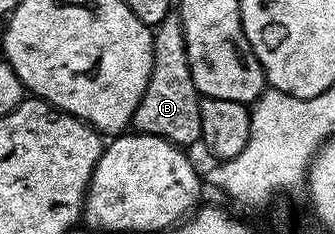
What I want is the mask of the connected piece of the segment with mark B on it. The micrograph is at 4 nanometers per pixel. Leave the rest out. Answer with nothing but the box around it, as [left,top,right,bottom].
[131,16,202,147]

